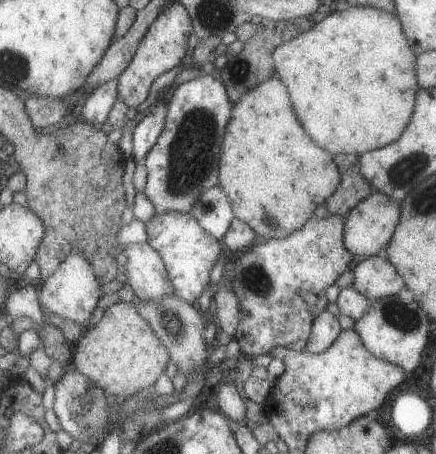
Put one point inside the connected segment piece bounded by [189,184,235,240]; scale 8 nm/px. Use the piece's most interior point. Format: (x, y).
(213, 211)

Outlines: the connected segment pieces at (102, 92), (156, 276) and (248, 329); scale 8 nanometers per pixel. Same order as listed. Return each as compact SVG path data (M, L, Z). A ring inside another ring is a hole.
M113 78L97 86L84 102L82 109L76 109L76 117L91 124L103 123L109 117L115 100L120 97L118 83L118 79Z
M147 242L125 247L128 261L122 269L127 282L142 302L176 295L162 257Z
M314 215L302 228L283 239L268 239L264 244L254 246L249 252L239 253L236 260L236 276L233 291L241 306L241 317L235 334L245 358L252 359L258 355L268 355L276 347L286 347L295 351L304 351L310 338L314 319L325 311L329 303L326 289L350 266L353 254L346 250L343 238L345 217L340 215L317 219Z

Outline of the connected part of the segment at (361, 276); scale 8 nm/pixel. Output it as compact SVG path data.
M368 257L359 262L353 273L353 287L366 296L371 305L382 297L395 295L405 286L404 279L386 257Z

